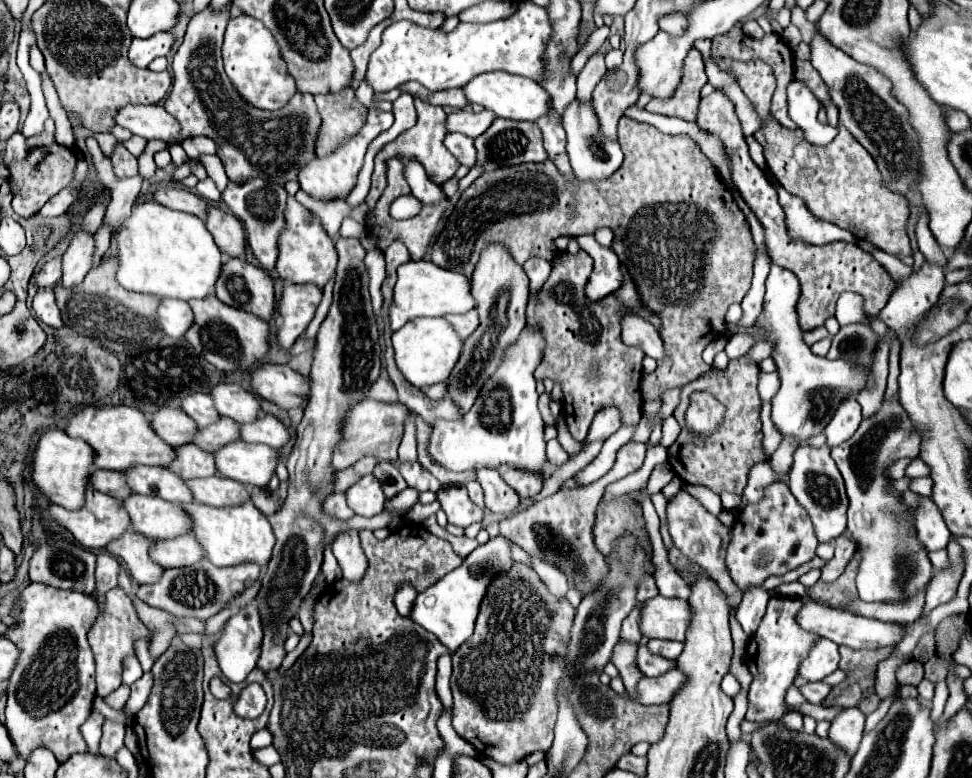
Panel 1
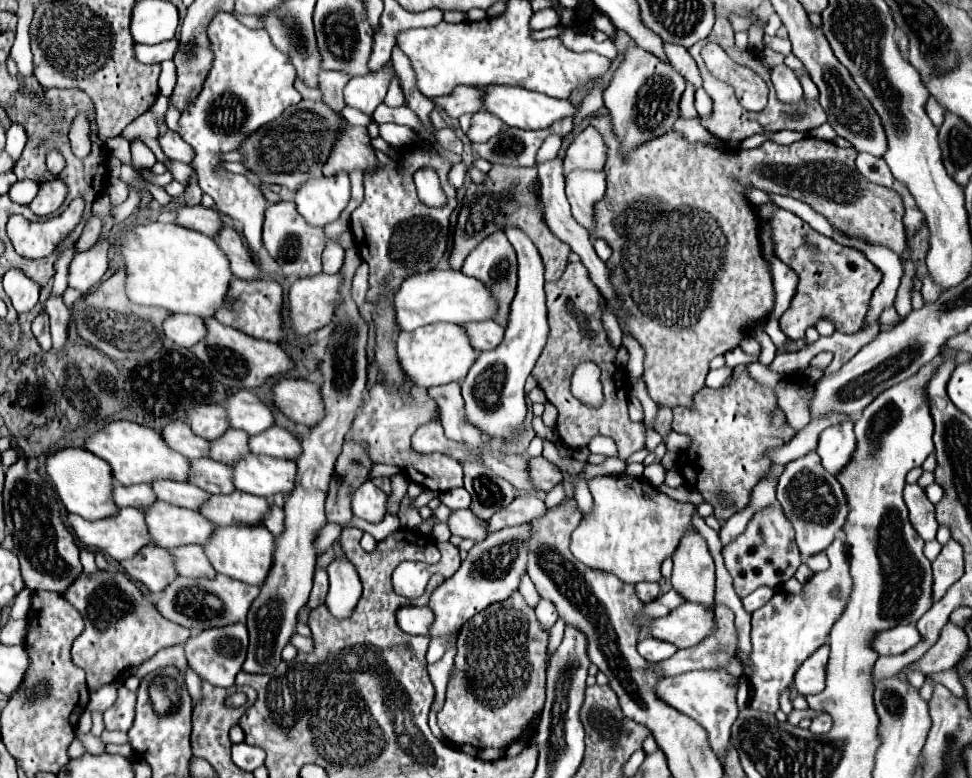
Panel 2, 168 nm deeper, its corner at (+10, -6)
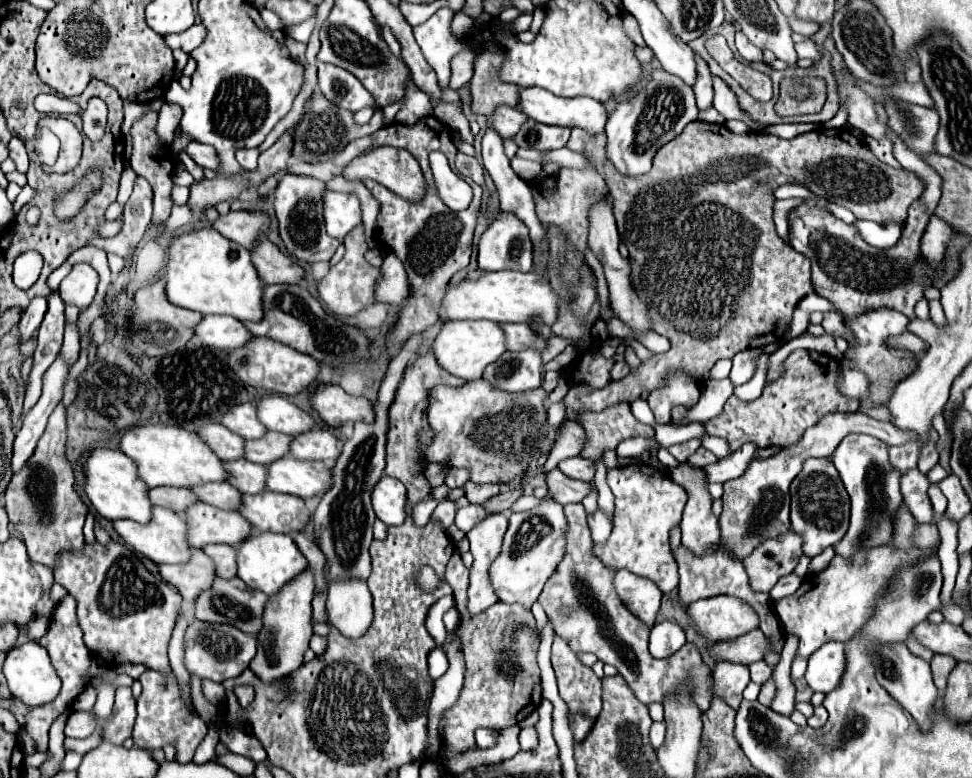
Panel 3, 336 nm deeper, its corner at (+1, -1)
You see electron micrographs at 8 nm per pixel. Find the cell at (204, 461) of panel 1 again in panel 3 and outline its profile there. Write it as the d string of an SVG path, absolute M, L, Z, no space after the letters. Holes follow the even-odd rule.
M239 459L239 461L227 461L225 469L229 473L229 483L243 493L255 495L255 493L263 493L267 489L265 487L267 465Z

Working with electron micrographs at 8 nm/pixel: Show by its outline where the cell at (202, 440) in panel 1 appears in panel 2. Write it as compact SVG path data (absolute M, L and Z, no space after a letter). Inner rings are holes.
M228 428L222 438L210 442L210 458L222 464L232 464L236 458L246 454L248 448L248 434L244 430Z

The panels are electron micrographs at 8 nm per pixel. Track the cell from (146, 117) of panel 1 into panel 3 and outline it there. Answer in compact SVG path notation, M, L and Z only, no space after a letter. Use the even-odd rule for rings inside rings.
M191 141L185 149L185 153L203 169L219 169L219 157L215 153L215 149L211 149L211 145L199 143L199 141Z

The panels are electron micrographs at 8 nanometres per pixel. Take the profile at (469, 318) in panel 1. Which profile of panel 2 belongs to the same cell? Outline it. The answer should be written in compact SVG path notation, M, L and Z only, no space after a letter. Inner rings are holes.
M490 320L490 322L468 322L468 324L462 324L462 328L466 330L470 344L474 344L474 350L478 350L478 352L496 348L504 336L504 328L498 326L494 320Z

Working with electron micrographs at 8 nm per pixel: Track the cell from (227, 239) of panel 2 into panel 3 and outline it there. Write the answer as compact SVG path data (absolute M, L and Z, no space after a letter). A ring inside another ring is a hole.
M263 237L259 245L255 245L255 249L251 251L251 259L259 271L261 281L267 285L275 285L275 283L299 285L305 277L305 269L289 255L281 253L279 247L273 245L267 237Z

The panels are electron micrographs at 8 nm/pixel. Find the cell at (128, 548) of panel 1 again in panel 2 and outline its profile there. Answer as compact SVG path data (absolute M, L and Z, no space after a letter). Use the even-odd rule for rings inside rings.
M154 544L144 546L136 558L128 558L120 562L120 566L132 580L142 582L150 592L162 592L176 578L170 552Z

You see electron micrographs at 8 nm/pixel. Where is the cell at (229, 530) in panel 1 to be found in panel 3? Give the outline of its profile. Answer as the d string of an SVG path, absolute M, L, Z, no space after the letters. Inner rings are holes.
M255 533L247 541L243 541L237 549L237 565L239 577L247 587L263 591L265 595L275 595L287 581L293 581L299 573L303 573L309 565L303 553L299 553L291 535L283 533Z

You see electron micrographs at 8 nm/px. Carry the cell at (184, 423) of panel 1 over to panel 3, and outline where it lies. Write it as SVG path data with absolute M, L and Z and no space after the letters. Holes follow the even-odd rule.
M203 423L201 429L197 431L201 435L201 439L211 445L211 449L215 451L215 455L223 461L235 461L235 459L243 459L243 445L245 439L239 437L237 433L231 433L227 427L223 427L221 423Z

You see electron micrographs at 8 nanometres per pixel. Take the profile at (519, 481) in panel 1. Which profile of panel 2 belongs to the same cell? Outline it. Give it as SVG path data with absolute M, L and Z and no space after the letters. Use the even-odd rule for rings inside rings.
M538 456L538 458L528 460L528 478L536 490L548 492L562 480L562 474L560 474L558 466L554 466L546 458Z

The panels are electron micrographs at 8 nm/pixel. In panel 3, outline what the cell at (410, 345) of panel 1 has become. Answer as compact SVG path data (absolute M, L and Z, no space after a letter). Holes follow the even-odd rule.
M449 321L435 339L435 355L439 365L465 381L481 379L483 369L495 363L503 351L507 351L503 329L493 321Z

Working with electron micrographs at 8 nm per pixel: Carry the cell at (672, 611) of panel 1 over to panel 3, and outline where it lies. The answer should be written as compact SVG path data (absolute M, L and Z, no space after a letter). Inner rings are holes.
M731 595L699 599L689 605L687 615L693 621L695 631L711 641L735 639L759 627L757 613Z

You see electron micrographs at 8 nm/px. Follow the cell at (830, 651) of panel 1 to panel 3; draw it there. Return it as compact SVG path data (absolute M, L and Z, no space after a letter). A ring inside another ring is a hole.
M825 643L809 657L809 667L805 673L809 687L821 693L837 689L845 663L845 643Z

